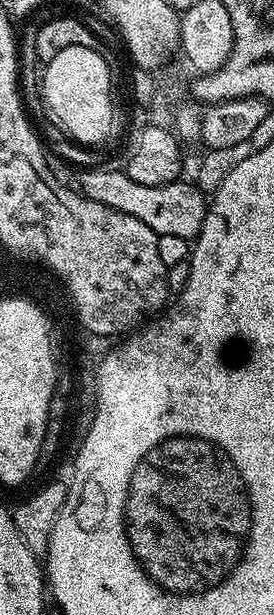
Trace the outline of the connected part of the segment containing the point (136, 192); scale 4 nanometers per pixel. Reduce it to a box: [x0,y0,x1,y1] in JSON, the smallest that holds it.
[74,168,208,240]

